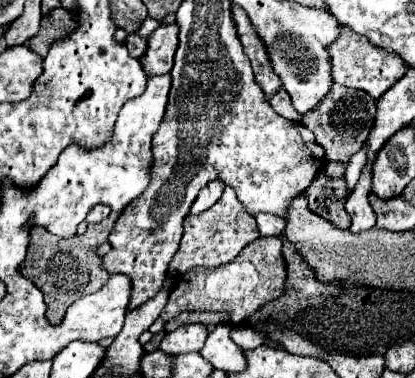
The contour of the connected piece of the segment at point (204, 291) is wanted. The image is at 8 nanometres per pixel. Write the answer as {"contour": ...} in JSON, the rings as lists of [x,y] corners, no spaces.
{"contour":[[[259,236],[257,240],[247,244],[233,262],[217,268],[197,268],[179,276],[175,290],[169,294],[167,306],[161,312],[161,318],[167,322],[181,312],[217,310],[227,312],[231,324],[241,324],[261,306],[279,298],[285,292],[287,268],[281,246],[283,242],[279,236]]]}

